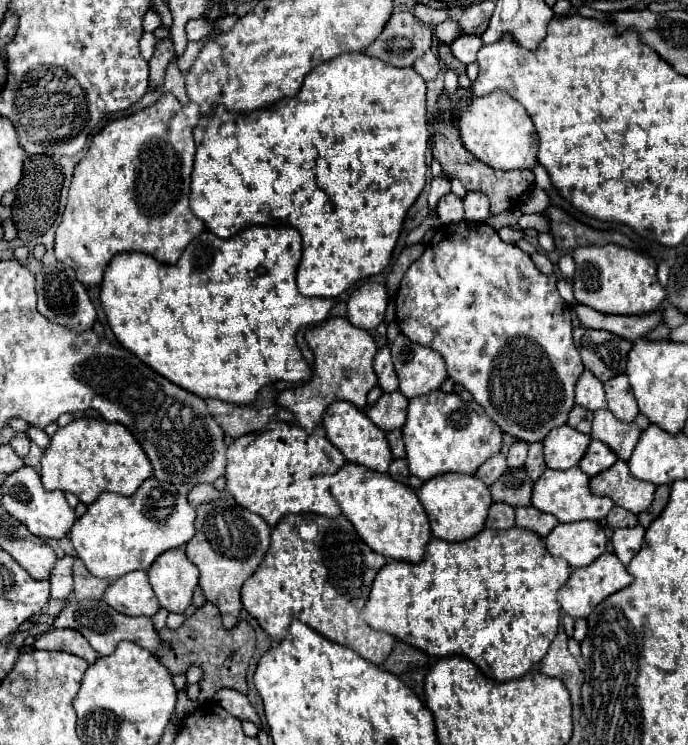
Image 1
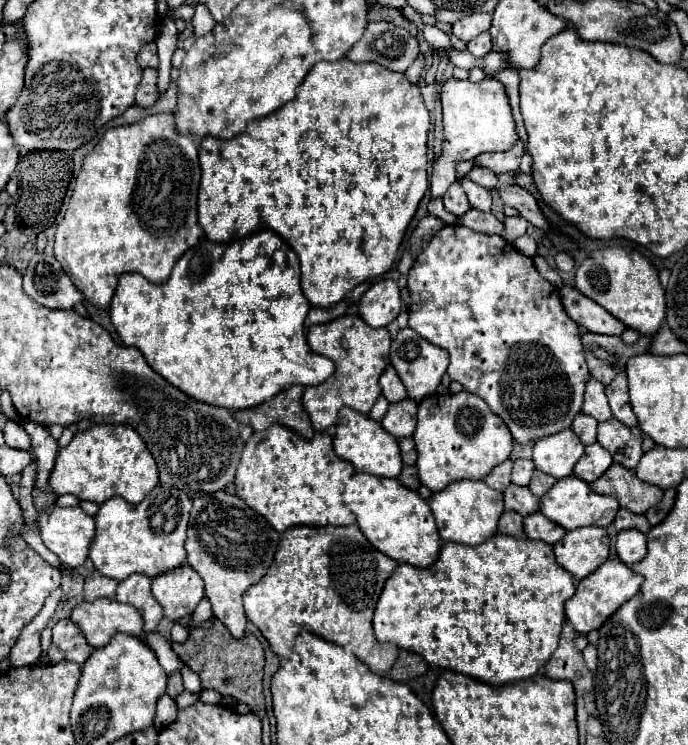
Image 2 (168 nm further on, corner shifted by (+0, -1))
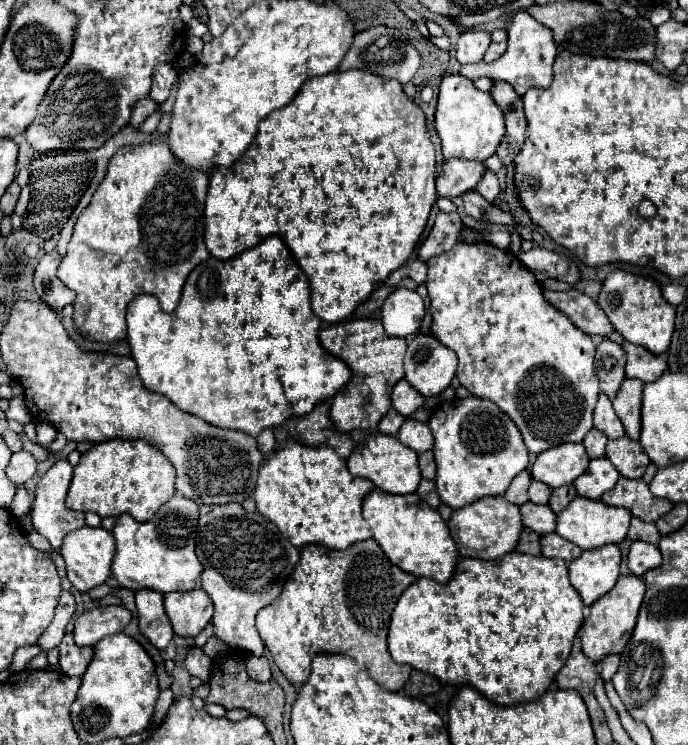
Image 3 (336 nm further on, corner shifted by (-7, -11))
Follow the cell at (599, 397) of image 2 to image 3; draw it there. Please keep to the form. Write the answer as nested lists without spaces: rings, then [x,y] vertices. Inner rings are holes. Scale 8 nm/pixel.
[[[599,394],[593,418],[595,418],[595,428],[603,430],[607,438],[623,438],[625,436],[625,428],[623,428],[621,420],[617,418],[617,414],[615,414],[615,410],[611,406],[609,396]]]

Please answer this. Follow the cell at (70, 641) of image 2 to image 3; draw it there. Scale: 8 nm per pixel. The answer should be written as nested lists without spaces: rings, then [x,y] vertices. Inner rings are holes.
[[[65,634],[61,644],[59,644],[59,652],[61,652],[61,670],[67,676],[83,676],[83,672],[87,670],[87,664],[91,662],[93,656],[93,648],[81,648],[73,642],[73,634]]]

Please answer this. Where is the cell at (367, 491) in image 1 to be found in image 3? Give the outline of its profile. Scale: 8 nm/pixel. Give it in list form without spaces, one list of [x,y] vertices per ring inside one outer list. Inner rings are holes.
[[[373,490],[363,500],[363,518],[369,524],[377,544],[395,566],[417,578],[425,576],[443,584],[451,580],[459,562],[457,544],[451,540],[447,522],[439,516],[439,512],[423,502],[417,494],[397,496]]]

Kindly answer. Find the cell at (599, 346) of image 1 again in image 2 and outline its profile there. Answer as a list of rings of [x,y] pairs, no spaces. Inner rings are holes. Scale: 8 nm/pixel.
[[[592,332],[582,334],[582,346],[590,374],[604,386],[622,372],[630,356],[646,350],[644,338],[636,346],[626,346],[618,336],[602,336]]]

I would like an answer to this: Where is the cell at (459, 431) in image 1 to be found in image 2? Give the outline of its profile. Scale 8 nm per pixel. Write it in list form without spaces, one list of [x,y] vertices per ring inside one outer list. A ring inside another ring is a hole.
[[[470,392],[432,394],[418,402],[418,422],[414,430],[418,452],[418,478],[432,492],[454,480],[482,480],[496,464],[512,452],[512,434],[488,404]]]

